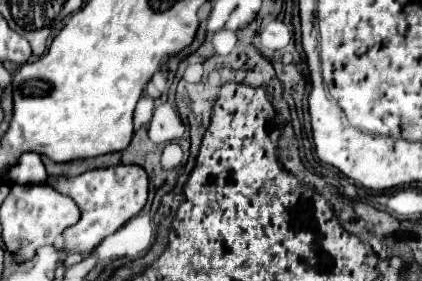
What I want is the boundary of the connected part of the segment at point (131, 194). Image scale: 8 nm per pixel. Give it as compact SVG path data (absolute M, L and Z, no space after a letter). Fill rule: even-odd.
M140 165L90 169L78 177L48 177L48 185L58 193L74 199L74 203L80 207L78 223L74 223L74 227L68 227L62 235L62 261L74 255L82 259L90 257L108 235L116 233L122 225L128 223L128 219L138 215L148 201L148 175Z

